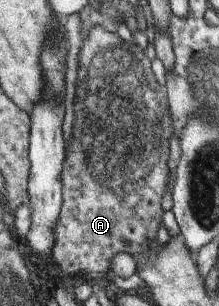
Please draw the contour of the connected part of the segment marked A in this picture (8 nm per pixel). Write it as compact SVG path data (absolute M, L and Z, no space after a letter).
M101 25L91 27L82 41L73 100L76 120L61 175L62 205L51 257L65 273L78 279L82 271L99 273L105 279L117 253L138 257L147 253L149 243L157 239L165 213L161 201L170 185L167 163L173 125L165 87L157 81L143 49Z

